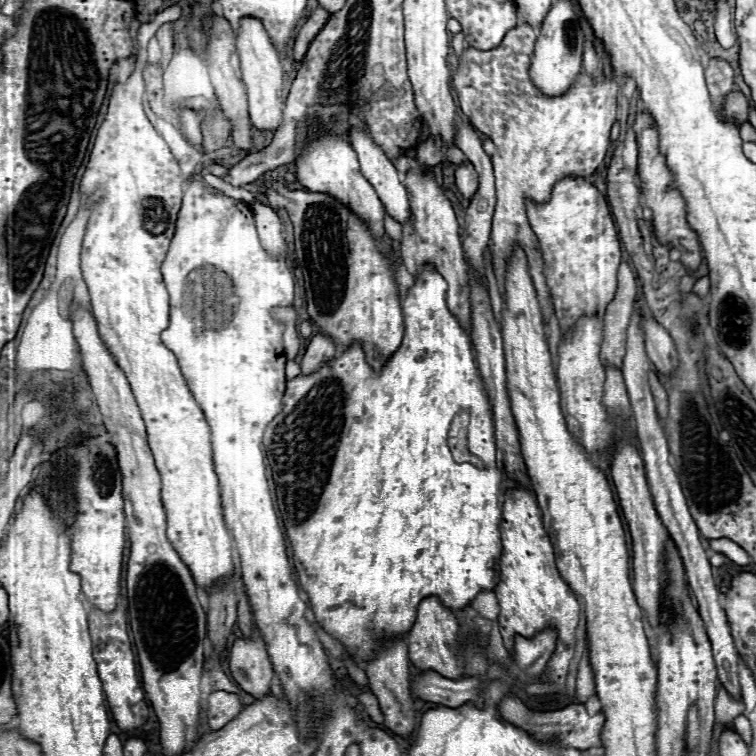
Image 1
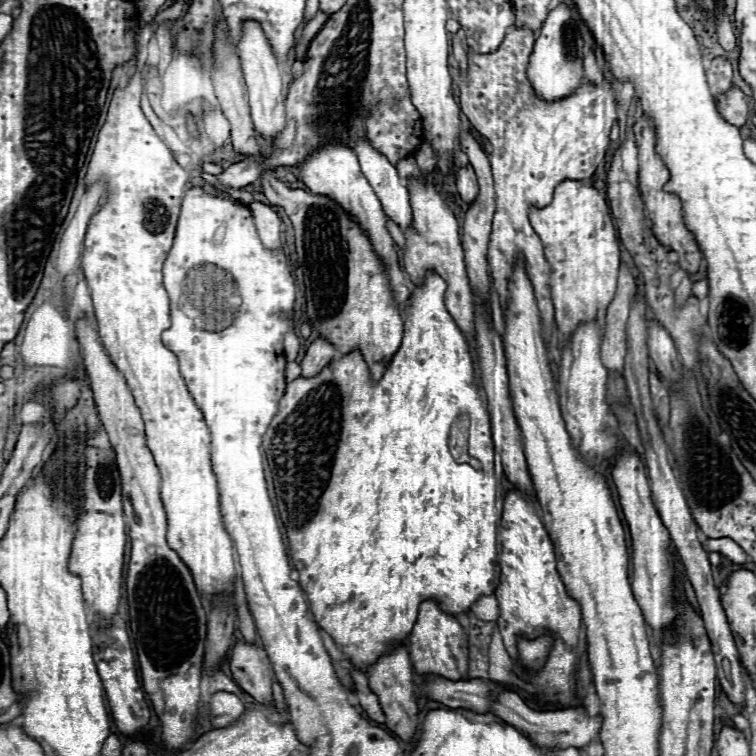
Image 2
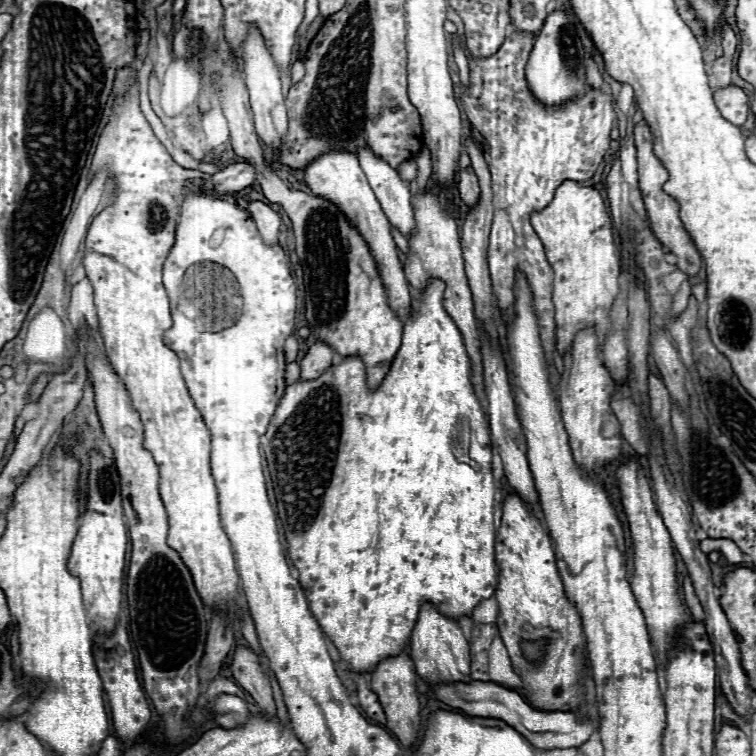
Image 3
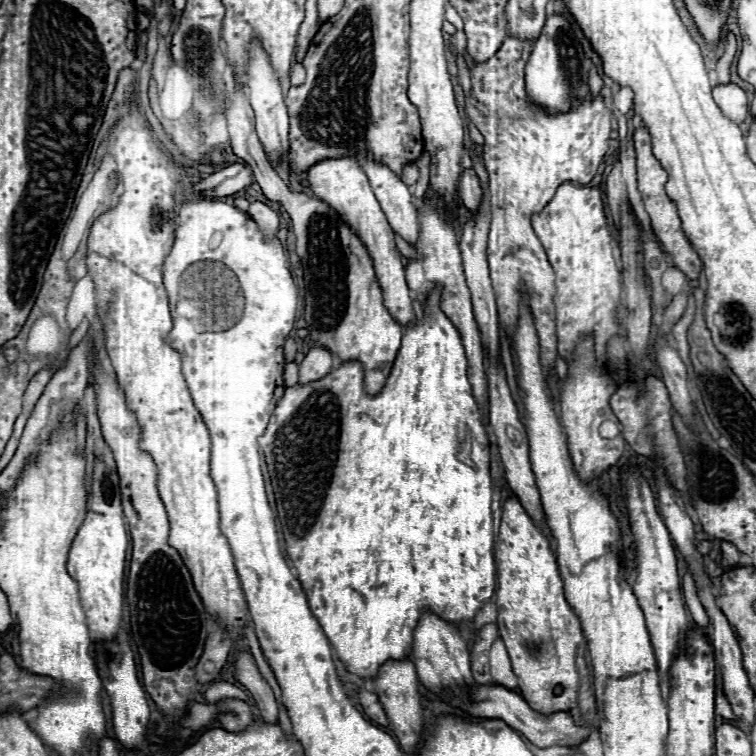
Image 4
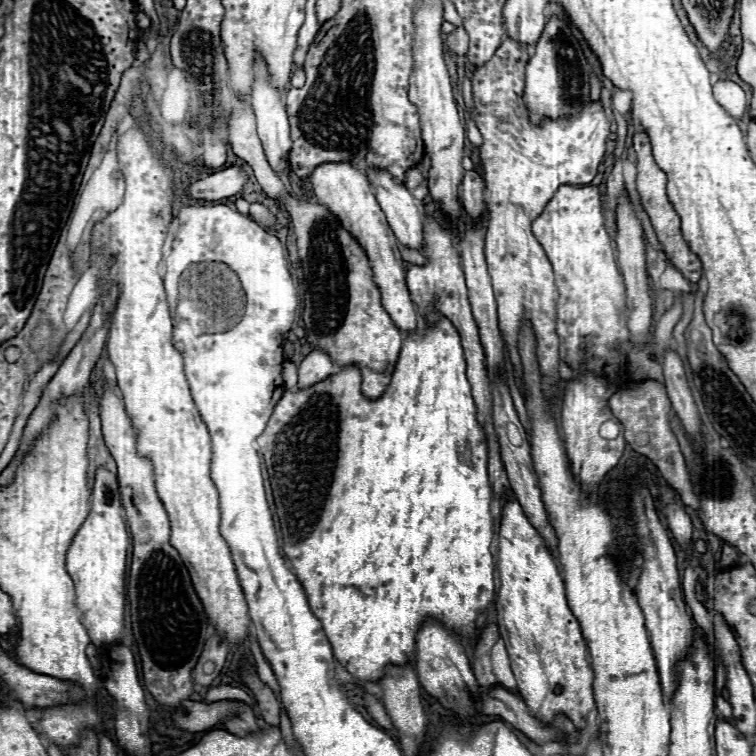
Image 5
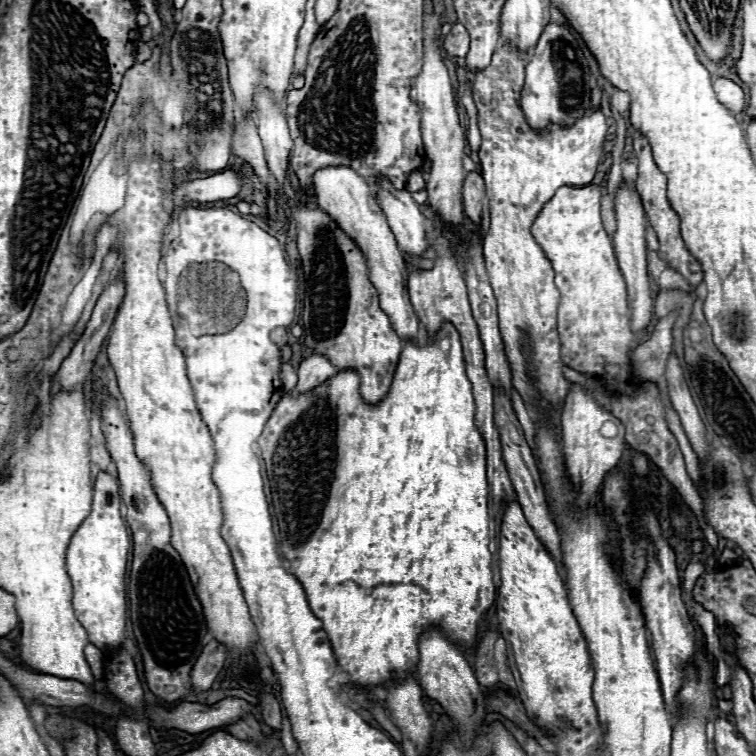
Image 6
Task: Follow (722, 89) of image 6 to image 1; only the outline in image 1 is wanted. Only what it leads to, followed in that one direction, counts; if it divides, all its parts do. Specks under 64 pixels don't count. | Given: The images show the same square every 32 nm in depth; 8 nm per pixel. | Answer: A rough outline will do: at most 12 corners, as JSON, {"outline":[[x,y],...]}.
{"outline":[[730,92],[724,100],[724,114],[732,122],[748,120],[748,98]]}

